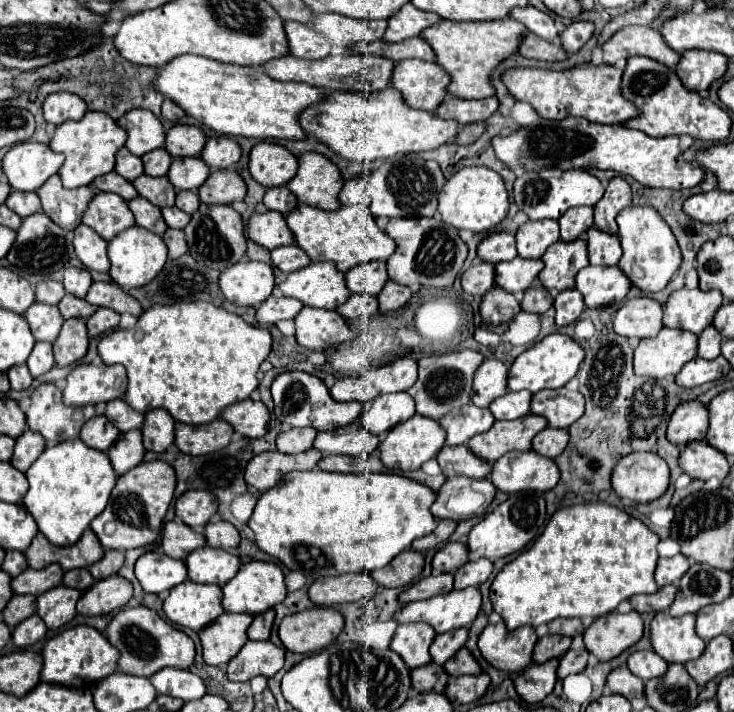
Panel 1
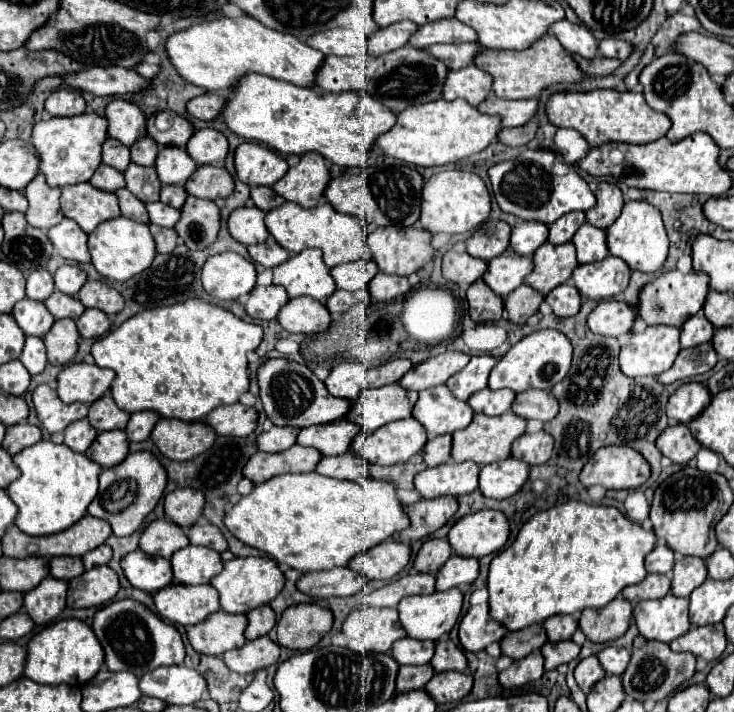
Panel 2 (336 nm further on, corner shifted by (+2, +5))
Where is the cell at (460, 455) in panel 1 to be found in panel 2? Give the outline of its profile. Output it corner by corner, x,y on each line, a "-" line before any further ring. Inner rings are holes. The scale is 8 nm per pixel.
448,434
428,440
428,444
422,450
426,466
440,466
450,462
450,452
452,452
452,436

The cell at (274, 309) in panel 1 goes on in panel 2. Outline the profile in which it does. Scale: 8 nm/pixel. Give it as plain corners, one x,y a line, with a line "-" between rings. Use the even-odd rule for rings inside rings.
256,286
246,302
246,312
256,320
274,320
288,300
284,286

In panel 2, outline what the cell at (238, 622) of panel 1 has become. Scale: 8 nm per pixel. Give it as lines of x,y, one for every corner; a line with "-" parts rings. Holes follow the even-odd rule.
218,610
204,622
186,626
186,634
198,654
220,656
246,644
246,624
248,618
244,614
226,614
224,610

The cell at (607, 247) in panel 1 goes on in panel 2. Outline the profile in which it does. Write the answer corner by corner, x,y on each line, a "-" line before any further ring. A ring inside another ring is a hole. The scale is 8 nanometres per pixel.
588,222
582,224
572,238
578,252
578,262
590,264
590,262
604,260
608,256
608,244
604,238
606,238
606,232
602,228
596,228

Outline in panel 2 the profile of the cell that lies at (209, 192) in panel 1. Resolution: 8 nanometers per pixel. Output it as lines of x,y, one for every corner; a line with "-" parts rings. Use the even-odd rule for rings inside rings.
202,165
184,184
186,192
196,198
216,200
228,198
234,190
234,180
224,166

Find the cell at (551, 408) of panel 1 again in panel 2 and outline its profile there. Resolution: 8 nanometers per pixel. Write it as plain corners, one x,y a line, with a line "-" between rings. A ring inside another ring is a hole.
526,390
516,394
516,400
512,404
512,412
526,418
526,420
540,420
550,422
556,418
560,410
560,404
556,402
556,396
550,390

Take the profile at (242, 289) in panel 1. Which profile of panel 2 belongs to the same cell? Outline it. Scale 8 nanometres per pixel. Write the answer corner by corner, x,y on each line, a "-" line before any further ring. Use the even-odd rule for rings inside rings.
236,252
210,256
202,268
204,290
220,300
238,300
256,286
256,268

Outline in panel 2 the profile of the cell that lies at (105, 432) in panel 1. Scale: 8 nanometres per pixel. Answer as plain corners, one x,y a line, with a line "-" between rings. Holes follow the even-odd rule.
88,418
76,420
72,422
66,430
64,430
64,444
68,444
74,452
86,452
90,448
90,444
94,442
98,430
90,426

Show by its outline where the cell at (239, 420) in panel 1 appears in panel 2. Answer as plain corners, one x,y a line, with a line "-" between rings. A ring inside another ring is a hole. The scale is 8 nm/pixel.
240,402
230,406
218,406
206,416
206,422
214,426
220,436
248,436
256,430
258,412

